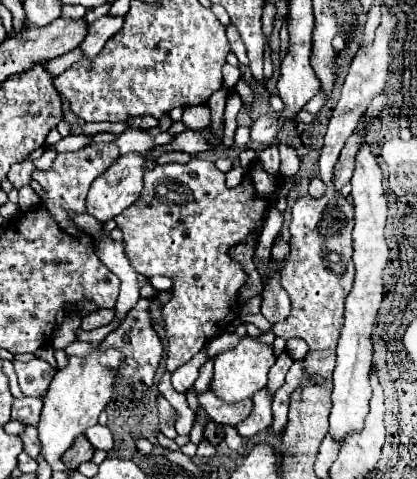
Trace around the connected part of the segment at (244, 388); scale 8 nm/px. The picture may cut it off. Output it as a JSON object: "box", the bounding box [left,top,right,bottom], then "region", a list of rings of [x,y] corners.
{"box":[210,337,276,403],"region":[[[244,337],[240,341],[240,345],[236,345],[230,351],[220,353],[214,359],[214,377],[210,381],[210,391],[224,403],[234,403],[234,401],[242,401],[242,399],[250,399],[256,391],[264,389],[266,385],[266,375],[268,369],[274,365],[276,357],[272,353],[270,345],[262,345],[256,343],[252,337]]]}

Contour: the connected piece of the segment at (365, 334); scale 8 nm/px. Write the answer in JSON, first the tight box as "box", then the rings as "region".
{"box":[330,143,388,441],"region":[[[362,143],[356,153],[356,169],[352,177],[352,191],[356,207],[356,225],[354,225],[354,265],[356,279],[350,295],[346,297],[346,323],[338,339],[336,351],[336,369],[332,375],[332,411],[330,411],[330,433],[336,441],[350,431],[358,431],[364,425],[364,417],[368,413],[368,399],[372,389],[368,385],[368,373],[372,367],[372,341],[370,333],[376,321],[376,313],[380,309],[384,291],[382,291],[382,271],[388,263],[388,247],[384,239],[384,223],[386,223],[386,193],[382,187],[382,169],[376,157],[370,151],[368,143]]]}

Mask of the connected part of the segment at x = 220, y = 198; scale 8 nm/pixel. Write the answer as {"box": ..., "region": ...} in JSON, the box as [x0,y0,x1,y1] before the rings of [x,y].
{"box":[114,157,282,371],"region":[[[192,157],[188,163],[156,165],[144,173],[144,189],[136,203],[114,217],[124,235],[124,253],[136,273],[172,279],[172,297],[162,307],[168,339],[166,369],[176,371],[188,363],[208,341],[238,319],[238,291],[248,275],[228,251],[250,233],[260,235],[262,219],[274,205],[282,177],[264,171],[256,161],[242,183],[228,187],[224,173],[212,161]]]}

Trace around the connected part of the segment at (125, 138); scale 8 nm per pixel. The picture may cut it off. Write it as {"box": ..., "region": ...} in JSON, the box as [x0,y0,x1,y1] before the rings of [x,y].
{"box":[116,129,154,153],"region":[[[126,129],[124,133],[116,135],[116,141],[118,149],[122,153],[130,153],[130,151],[136,151],[136,153],[144,153],[146,149],[154,149],[154,141],[152,141],[152,135],[148,131],[140,131],[140,129]]]}

